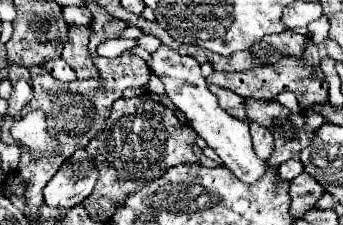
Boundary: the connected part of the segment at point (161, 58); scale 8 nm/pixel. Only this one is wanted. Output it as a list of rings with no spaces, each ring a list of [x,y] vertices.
[[[159,45],[157,51],[151,53],[151,71],[163,81],[165,93],[171,99],[171,103],[187,117],[189,125],[197,131],[199,137],[207,141],[207,145],[223,159],[225,167],[243,183],[255,183],[263,171],[267,169],[265,161],[261,161],[251,145],[251,135],[249,135],[249,123],[241,119],[233,119],[221,105],[217,103],[217,97],[207,89],[207,83],[201,75],[199,63],[189,57],[173,51],[167,45]]]

